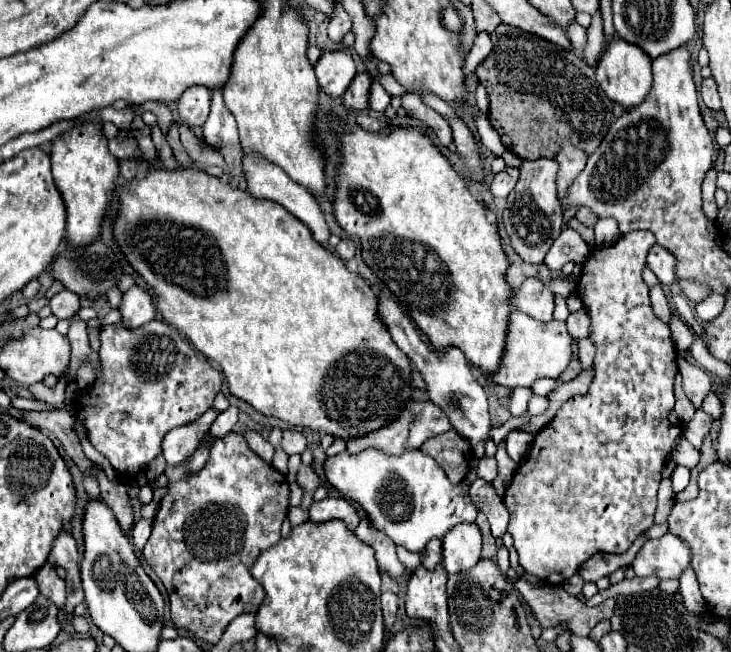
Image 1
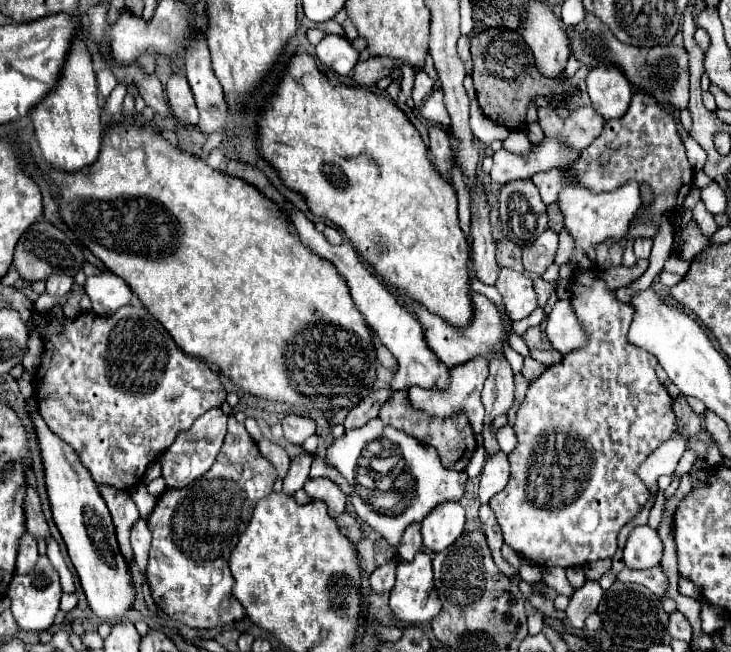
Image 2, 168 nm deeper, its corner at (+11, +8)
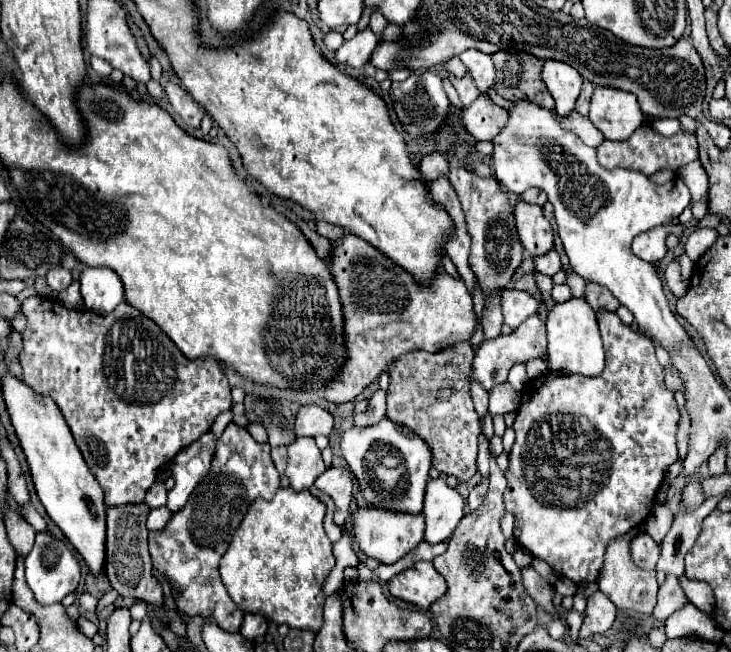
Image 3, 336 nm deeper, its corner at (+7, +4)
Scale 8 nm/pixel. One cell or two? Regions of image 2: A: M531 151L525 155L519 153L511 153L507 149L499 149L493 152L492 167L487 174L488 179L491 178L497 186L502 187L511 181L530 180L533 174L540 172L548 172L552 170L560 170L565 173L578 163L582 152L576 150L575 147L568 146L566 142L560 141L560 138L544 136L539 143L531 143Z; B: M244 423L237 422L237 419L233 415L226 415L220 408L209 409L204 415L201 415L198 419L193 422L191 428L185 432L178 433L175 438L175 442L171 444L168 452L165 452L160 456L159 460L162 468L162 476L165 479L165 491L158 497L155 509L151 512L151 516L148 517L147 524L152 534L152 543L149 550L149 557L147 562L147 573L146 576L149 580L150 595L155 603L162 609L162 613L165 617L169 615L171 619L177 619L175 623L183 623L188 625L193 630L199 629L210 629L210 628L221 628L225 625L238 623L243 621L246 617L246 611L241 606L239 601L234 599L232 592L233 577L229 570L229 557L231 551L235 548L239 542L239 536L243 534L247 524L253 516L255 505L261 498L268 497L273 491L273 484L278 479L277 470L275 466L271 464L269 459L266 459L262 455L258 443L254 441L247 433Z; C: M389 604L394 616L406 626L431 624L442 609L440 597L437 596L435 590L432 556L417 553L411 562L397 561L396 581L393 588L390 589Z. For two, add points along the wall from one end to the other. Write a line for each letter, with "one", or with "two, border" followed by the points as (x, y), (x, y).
A: one
B: two, border (229, 416), (222, 445), (216, 454), (215, 460), (208, 469), (182, 488), (165, 490)
C: one

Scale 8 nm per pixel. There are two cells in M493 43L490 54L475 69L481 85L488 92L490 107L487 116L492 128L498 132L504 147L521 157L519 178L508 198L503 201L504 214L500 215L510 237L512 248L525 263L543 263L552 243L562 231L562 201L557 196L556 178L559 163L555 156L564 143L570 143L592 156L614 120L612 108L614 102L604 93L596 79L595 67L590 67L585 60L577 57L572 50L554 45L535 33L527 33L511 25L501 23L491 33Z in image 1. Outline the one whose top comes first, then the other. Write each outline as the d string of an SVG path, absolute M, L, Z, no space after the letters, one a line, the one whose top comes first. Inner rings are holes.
M501 23L491 33L493 43L490 54L475 69L481 85L488 92L490 107L487 116L492 128L498 132L504 147L523 160L555 158L564 143L570 143L592 156L614 120L614 102L604 93L596 79L595 67L577 57L572 50L554 45L535 33L527 33Z
M536 158L522 160L519 178L508 198L503 201L504 214L500 215L504 227L510 237L512 248L520 255L525 263L543 263L552 243L562 231L563 211L562 201L557 196L556 178L559 163L555 158Z

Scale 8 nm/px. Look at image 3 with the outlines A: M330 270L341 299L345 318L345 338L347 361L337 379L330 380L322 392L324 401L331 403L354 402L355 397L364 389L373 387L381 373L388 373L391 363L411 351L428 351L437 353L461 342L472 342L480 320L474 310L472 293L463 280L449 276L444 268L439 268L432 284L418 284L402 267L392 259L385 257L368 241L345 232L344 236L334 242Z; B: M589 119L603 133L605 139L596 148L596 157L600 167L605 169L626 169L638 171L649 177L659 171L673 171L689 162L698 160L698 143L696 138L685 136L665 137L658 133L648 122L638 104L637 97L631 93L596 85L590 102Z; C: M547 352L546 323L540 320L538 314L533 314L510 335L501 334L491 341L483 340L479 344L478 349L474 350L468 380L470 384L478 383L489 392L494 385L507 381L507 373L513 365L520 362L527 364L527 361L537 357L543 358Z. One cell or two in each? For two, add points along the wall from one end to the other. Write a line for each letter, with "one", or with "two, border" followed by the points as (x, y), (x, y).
A: one
B: two, border (644, 122), (624, 140), (605, 139)
C: one

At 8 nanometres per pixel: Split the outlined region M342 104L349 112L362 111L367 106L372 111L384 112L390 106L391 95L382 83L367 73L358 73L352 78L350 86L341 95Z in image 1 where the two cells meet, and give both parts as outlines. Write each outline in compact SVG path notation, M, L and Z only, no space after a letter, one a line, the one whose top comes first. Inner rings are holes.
M358 73L352 78L350 86L341 95L342 104L349 112L362 111L369 103L370 76Z
M370 76L369 103L368 107L372 111L384 112L386 107L390 106L391 95L384 89L382 83L374 76Z

